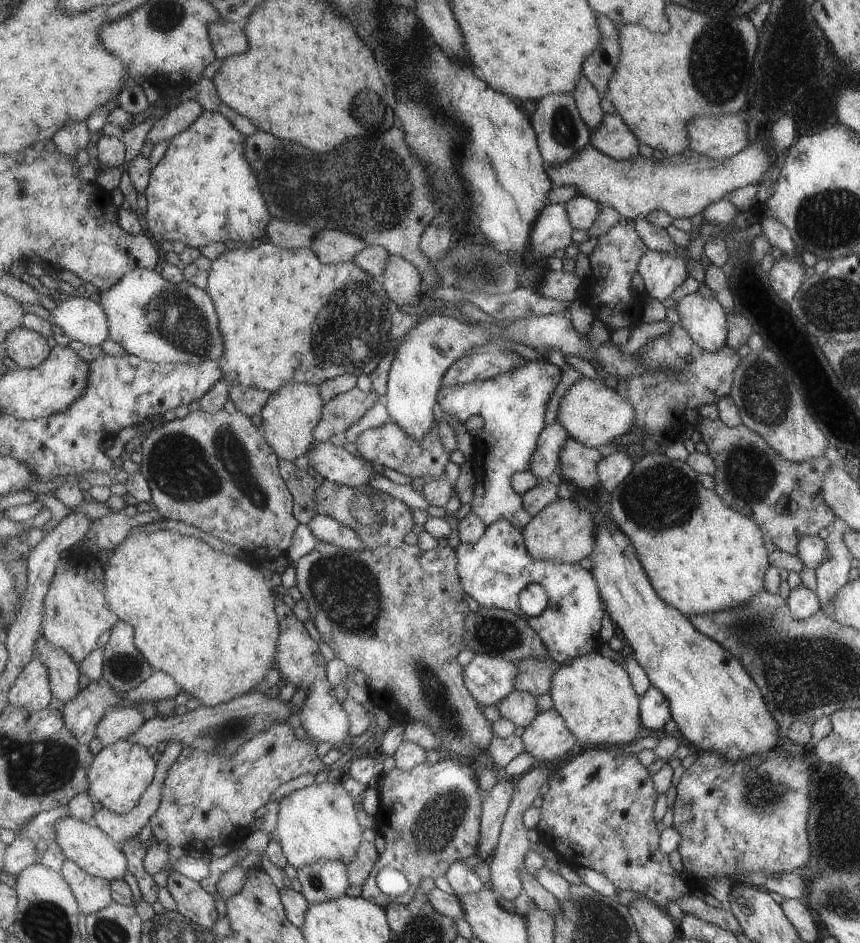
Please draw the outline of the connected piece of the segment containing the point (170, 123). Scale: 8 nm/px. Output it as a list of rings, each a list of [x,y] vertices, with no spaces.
[[[187,99],[179,103],[174,109],[163,115],[149,130],[145,140],[153,142],[153,146],[159,144],[183,132],[191,126],[203,114],[205,108],[197,100]]]

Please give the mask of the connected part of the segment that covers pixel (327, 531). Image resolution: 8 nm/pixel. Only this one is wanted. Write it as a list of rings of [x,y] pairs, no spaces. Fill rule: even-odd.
[[[317,514],[308,525],[321,542],[351,550],[364,548],[360,537],[352,528],[346,527],[332,517]]]

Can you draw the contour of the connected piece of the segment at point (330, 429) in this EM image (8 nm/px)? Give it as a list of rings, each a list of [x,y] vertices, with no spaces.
[[[356,386],[324,402],[321,420],[313,431],[319,443],[327,442],[329,436],[339,434],[355,424],[368,408],[382,401],[373,391],[361,391]]]

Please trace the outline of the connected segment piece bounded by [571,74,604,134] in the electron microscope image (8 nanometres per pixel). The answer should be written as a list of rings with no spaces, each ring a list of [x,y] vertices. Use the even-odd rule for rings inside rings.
[[[581,74],[579,82],[577,82],[571,93],[574,96],[574,101],[581,120],[586,124],[591,134],[604,115],[600,107],[601,96],[599,96],[589,80],[585,78],[584,74]]]

